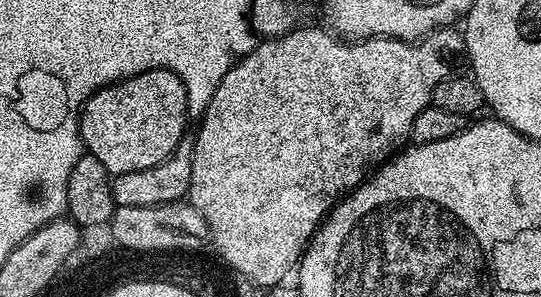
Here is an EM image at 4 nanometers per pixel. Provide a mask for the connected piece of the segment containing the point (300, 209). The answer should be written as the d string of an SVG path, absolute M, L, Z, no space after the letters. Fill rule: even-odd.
M297 27L290 33L280 37L269 37L261 40L244 57L239 58L230 71L218 83L218 91L214 91L214 99L206 107L204 116L199 118L200 130L194 133L193 166L188 184L187 200L206 219L209 231L216 234L216 241L231 266L242 269L258 281L276 281L277 278L288 277L299 266L305 248L312 239L312 234L320 227L321 221L337 201L352 192L361 181L365 180L377 167L384 164L393 155L405 148L411 138L414 119L418 119L418 111L432 104L434 87L442 83L442 79L450 76L453 70L465 68L468 49L464 45L463 32L455 28L435 29L426 37L414 41L399 41L393 37L365 37L363 39L341 39L327 28L303 29Z

